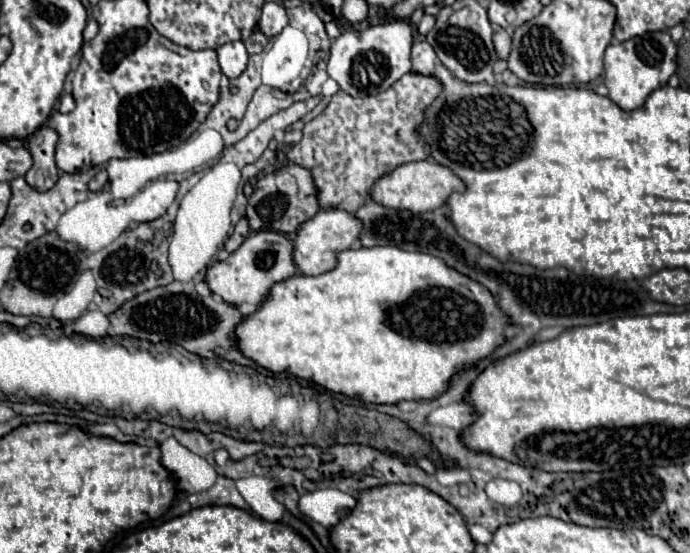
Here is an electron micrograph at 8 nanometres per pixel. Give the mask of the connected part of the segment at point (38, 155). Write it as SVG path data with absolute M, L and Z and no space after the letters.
M41 126L27 140L27 150L33 156L33 166L25 174L25 180L35 190L49 190L59 178L59 170L53 158L55 144L57 144L57 134L49 126Z

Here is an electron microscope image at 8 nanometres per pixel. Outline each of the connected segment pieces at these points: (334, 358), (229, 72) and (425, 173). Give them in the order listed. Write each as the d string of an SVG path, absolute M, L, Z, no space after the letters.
M375 246L375 248L351 248L339 254L339 264L335 270L319 274L319 276L291 276L279 284L273 286L271 296L261 304L261 310L255 314L249 314L243 324L237 328L237 340L239 350L255 360L259 366L265 366L271 372L289 372L301 380L315 382L329 392L339 392L349 398L359 398L363 402L373 404L397 404L401 400L433 400L439 398L449 388L449 380L453 374L477 366L483 358L487 358L493 350L503 346L505 342L505 330L509 326L509 316L503 314L499 308L495 296L477 280L471 280L469 276L463 276L455 268L447 266L443 260L431 254L423 252L407 252L397 246Z
M243 42L223 44L223 46L217 50L217 56L219 56L221 72L223 72L227 78L237 78L237 76L247 68L247 58L249 58L249 54L247 54Z
M421 160L421 162L403 164L395 168L395 172L379 178L373 188L371 198L387 208L403 208L411 212L431 212L431 210L443 208L447 204L447 198L453 192L465 192L465 182L455 172L451 172L447 166L435 160Z

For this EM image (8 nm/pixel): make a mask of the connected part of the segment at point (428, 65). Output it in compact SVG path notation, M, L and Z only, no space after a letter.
M417 40L413 44L411 62L413 62L413 72L417 72L417 74L433 74L437 56L435 56L433 48L425 40Z

